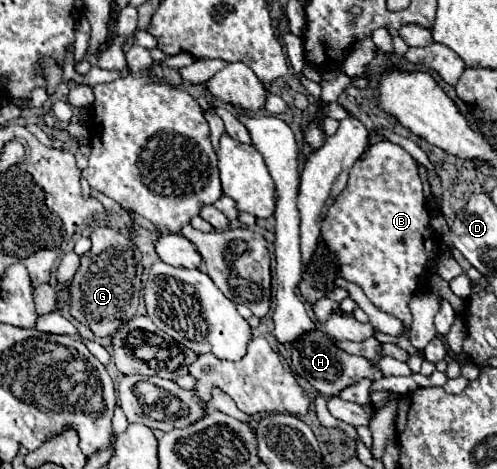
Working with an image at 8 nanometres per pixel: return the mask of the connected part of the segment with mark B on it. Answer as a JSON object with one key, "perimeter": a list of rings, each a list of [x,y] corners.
{"perimeter":[[[374,143],[354,163],[350,183],[322,221],[322,239],[338,259],[340,277],[360,285],[378,309],[410,327],[408,301],[428,275],[426,263],[438,259],[440,249],[438,235],[430,227],[418,163],[400,145]]]}

